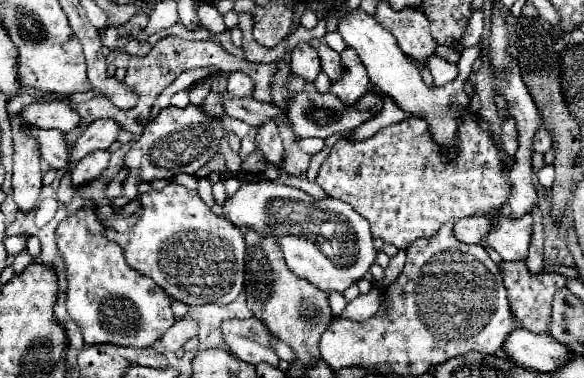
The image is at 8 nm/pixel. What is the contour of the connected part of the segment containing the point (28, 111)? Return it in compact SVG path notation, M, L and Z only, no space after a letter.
M42 100L42 102L28 104L22 108L20 116L28 124L34 124L44 130L56 128L60 132L68 132L80 122L80 116L76 110L72 110L72 106L68 106L64 102L56 102L56 100L54 102Z

